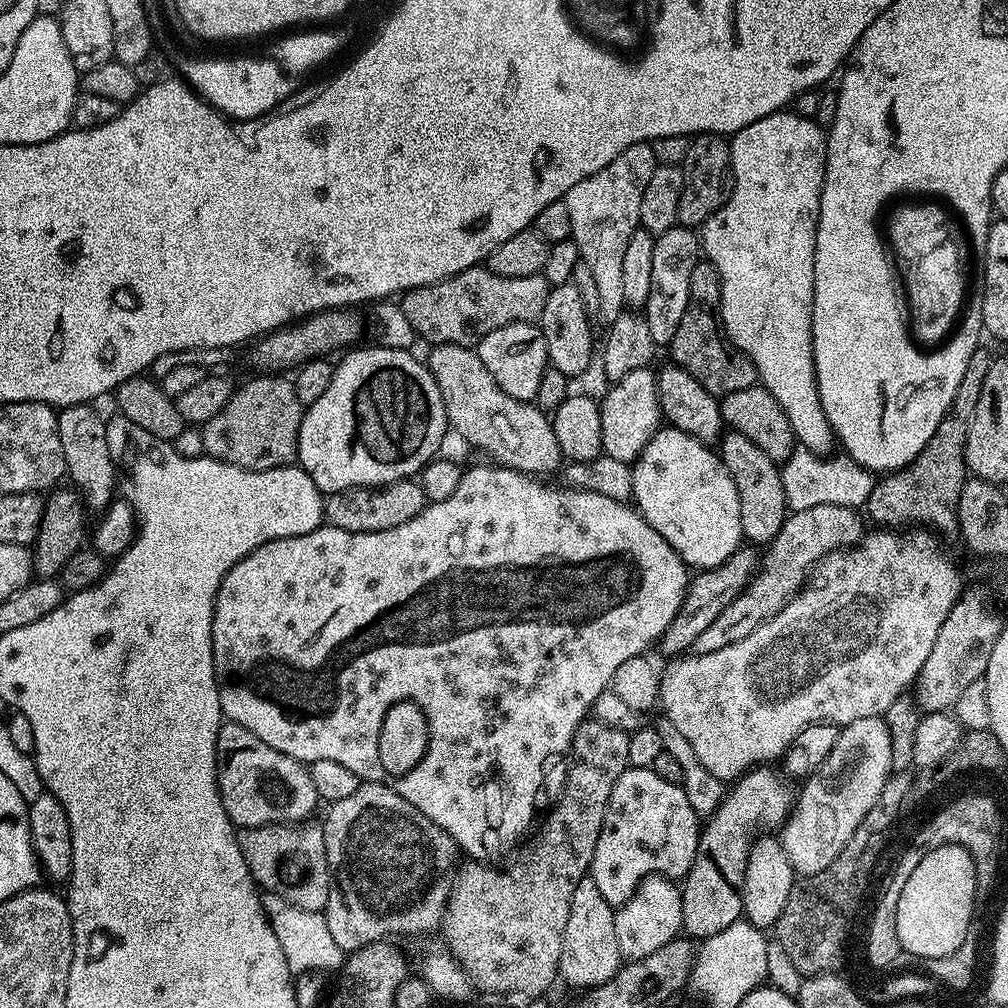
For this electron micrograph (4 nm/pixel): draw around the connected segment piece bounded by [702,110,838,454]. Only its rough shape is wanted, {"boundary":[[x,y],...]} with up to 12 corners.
{"boundary":[[738,130],[702,226],[720,323],[797,441],[838,441],[812,357],[828,138]]}

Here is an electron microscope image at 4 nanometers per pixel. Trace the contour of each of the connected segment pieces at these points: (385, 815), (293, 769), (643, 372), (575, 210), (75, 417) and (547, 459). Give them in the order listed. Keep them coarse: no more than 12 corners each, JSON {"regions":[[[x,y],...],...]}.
{"regions":[[[384,784],[327,805],[344,953],[441,927],[458,846]],[[224,722],[222,806],[237,829],[299,824],[318,805],[303,760]],[[656,372],[599,401],[603,455],[631,465],[662,426]],[[651,143],[570,186],[570,239],[602,317],[626,308],[622,261],[654,174]],[[91,403],[59,409],[67,479],[89,509],[112,503],[118,465]],[[475,347],[426,356],[451,431],[515,472],[562,464],[549,413]]]}

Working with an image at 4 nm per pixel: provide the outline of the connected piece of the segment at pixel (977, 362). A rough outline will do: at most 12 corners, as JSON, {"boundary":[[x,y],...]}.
{"boundary":[[969,353],[934,438],[881,475],[867,519],[957,535],[966,438],[992,354]]}

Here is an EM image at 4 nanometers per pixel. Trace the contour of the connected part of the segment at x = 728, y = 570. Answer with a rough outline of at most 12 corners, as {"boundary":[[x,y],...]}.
{"boundary":[[755,547],[689,579],[682,606],[658,642],[664,658],[692,643],[744,592]]}

